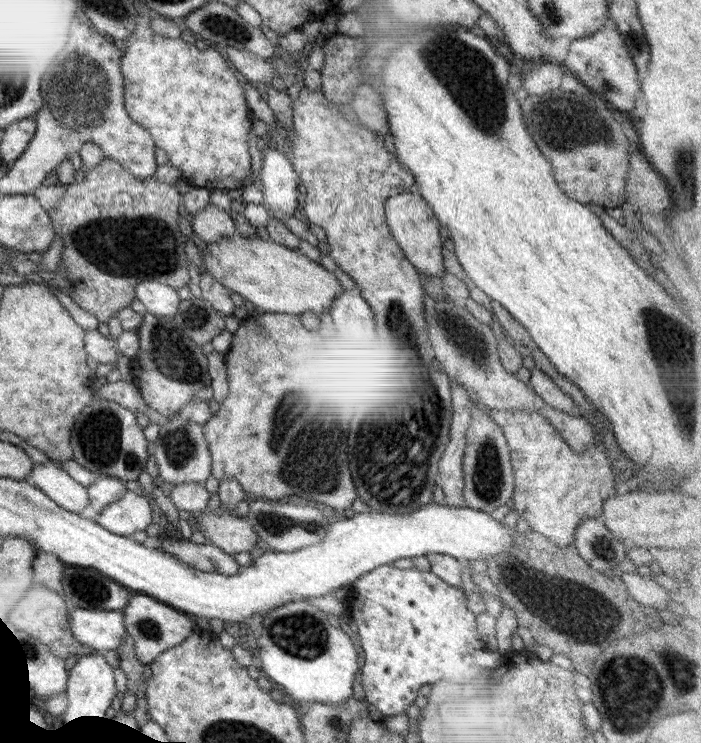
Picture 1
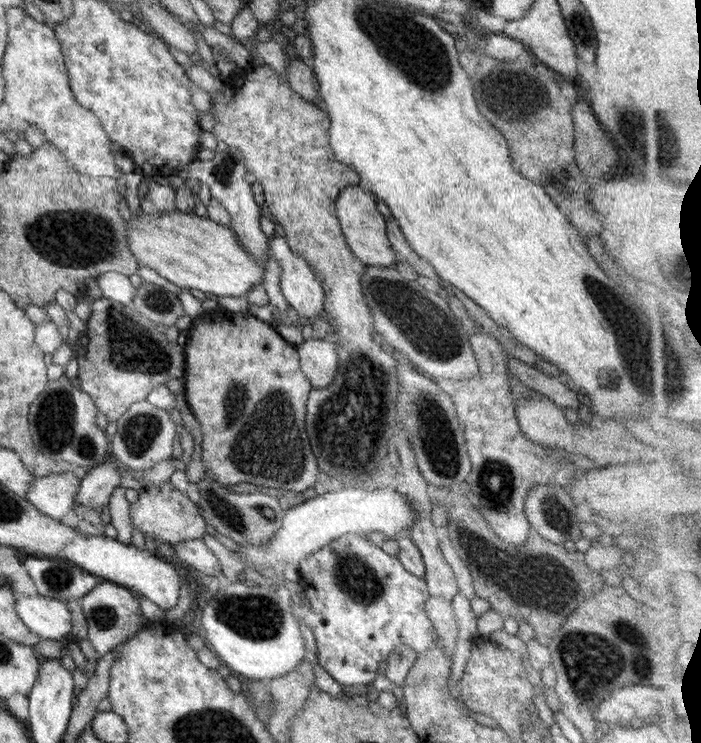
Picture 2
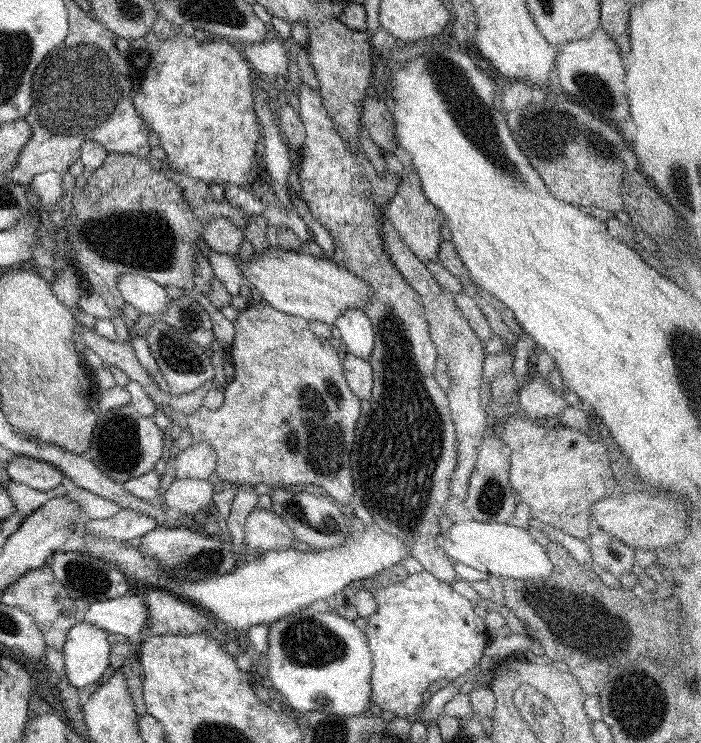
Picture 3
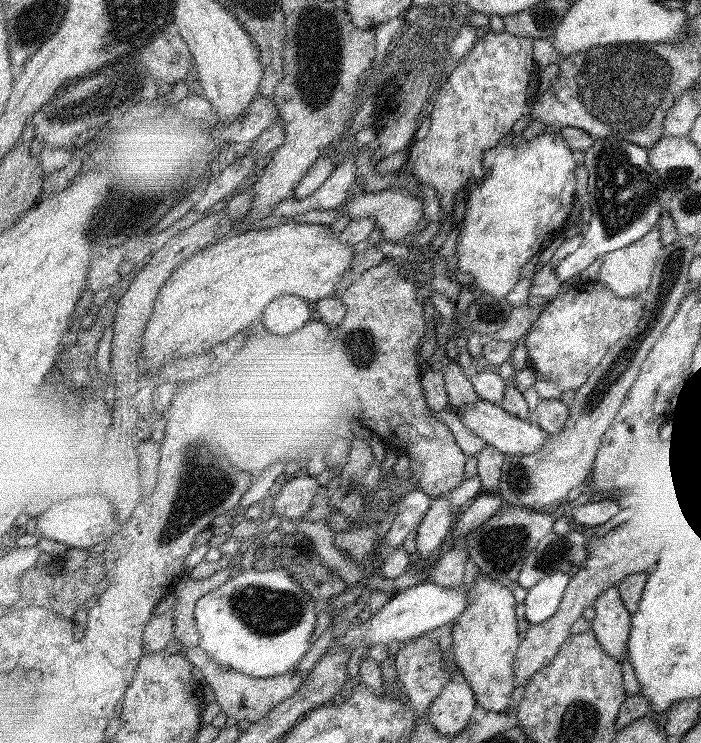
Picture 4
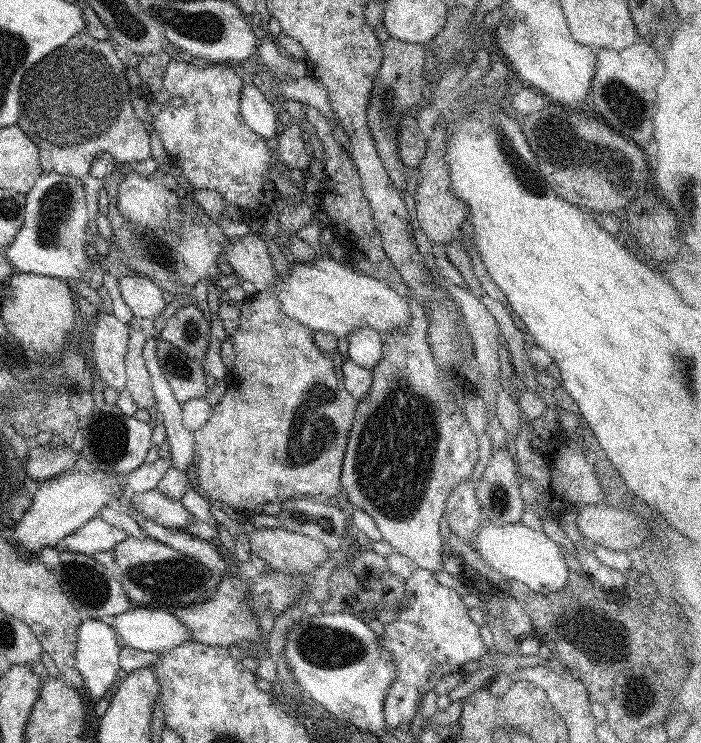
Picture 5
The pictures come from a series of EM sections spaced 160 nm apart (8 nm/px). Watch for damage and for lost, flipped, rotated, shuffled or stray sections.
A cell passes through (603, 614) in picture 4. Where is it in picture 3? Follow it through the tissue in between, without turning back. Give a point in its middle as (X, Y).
(11, 690)

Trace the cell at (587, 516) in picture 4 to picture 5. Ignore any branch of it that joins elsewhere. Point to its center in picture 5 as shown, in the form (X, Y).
(97, 536)

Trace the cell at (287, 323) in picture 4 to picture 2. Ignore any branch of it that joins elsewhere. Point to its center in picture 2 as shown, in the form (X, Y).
(305, 295)

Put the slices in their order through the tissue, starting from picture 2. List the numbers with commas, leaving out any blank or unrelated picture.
2, 1, 3, 5, 4

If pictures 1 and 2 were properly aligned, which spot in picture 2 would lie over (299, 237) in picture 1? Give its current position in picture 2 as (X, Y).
(252, 223)

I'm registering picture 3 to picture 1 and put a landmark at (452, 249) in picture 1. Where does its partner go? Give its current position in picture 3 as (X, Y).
(442, 248)

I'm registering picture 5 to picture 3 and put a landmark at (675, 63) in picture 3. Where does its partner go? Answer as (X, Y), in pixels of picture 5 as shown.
(697, 67)

